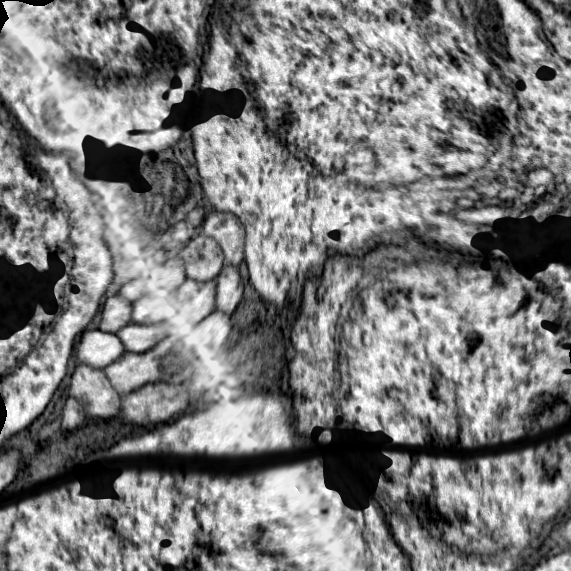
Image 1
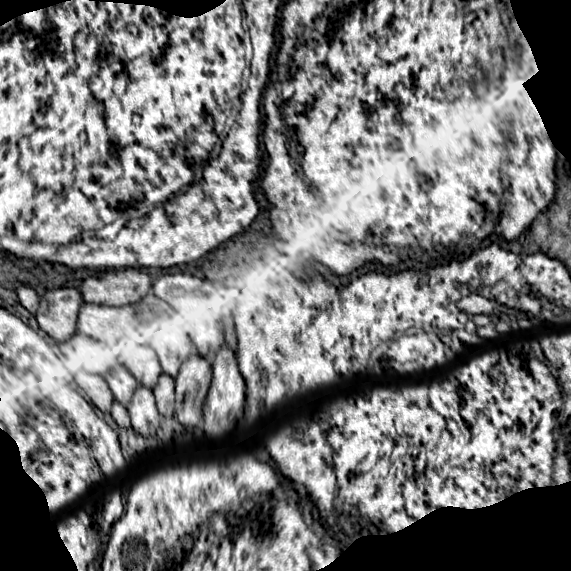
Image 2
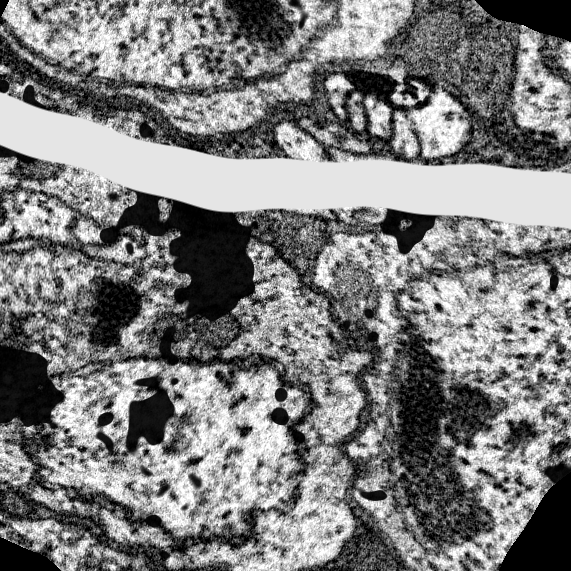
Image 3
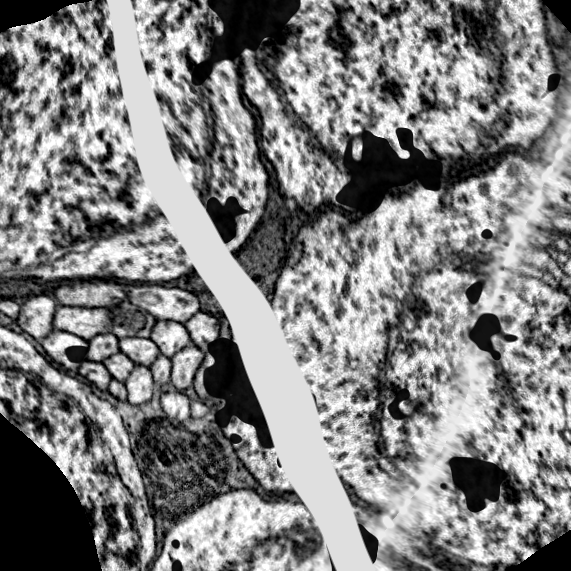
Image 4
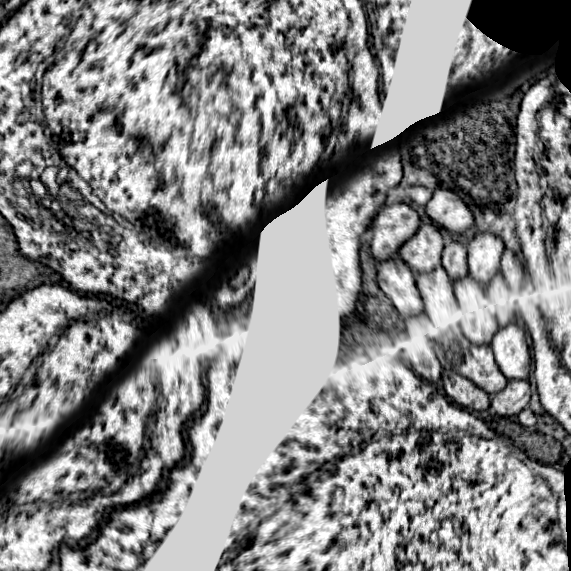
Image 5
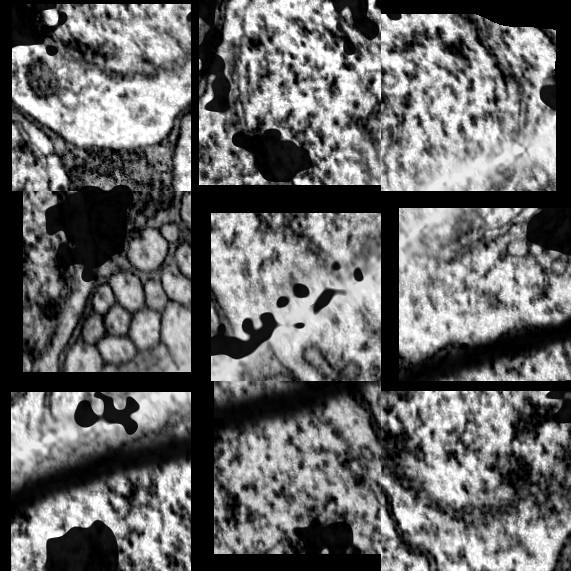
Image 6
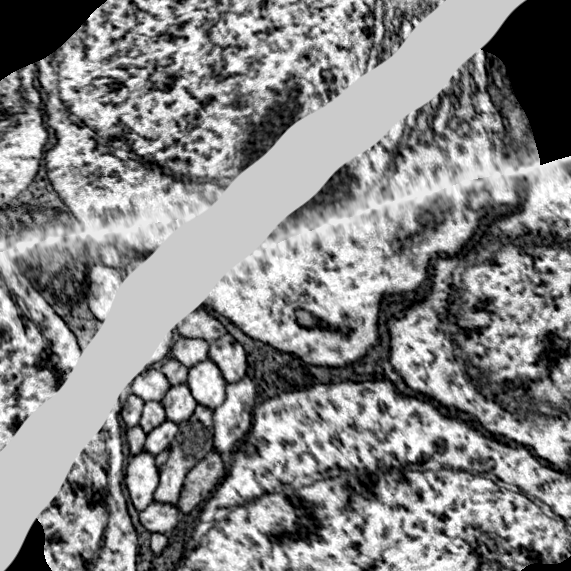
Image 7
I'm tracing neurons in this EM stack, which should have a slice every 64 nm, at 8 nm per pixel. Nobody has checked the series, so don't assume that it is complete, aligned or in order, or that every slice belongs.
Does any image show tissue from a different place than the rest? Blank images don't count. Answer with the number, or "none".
3

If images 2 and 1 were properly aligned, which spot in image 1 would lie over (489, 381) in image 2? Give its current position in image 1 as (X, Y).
(446, 102)

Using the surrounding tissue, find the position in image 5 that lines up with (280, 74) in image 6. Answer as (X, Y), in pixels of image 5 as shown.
(318, 60)

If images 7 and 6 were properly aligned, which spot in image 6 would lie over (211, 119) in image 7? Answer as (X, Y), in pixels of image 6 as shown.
(334, 162)

